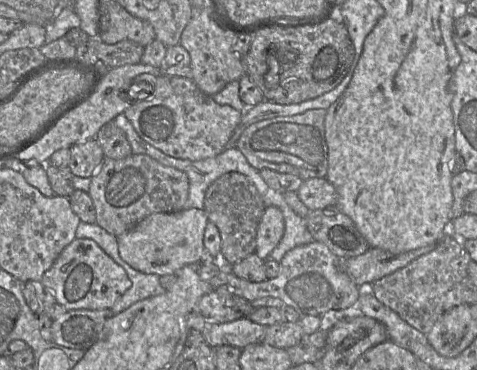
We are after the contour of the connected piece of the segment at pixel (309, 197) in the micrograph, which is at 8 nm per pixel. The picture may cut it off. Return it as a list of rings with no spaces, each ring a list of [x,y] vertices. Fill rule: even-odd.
[[[326,178],[304,180],[296,192],[309,210],[324,209],[337,202],[337,192]]]

